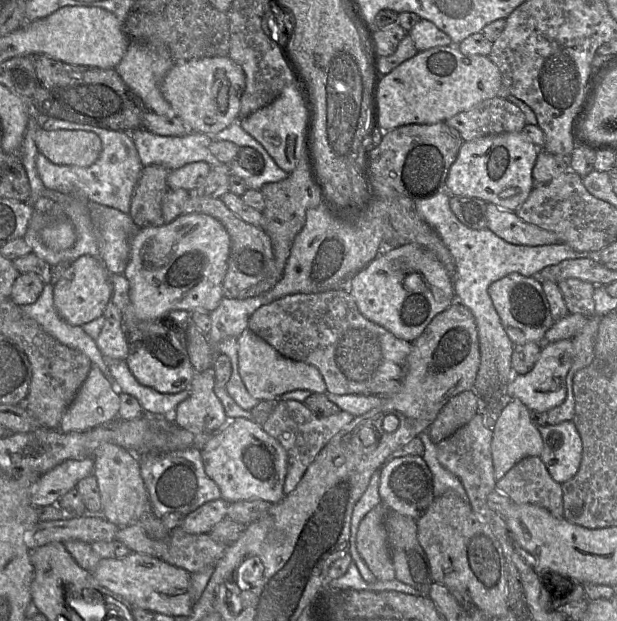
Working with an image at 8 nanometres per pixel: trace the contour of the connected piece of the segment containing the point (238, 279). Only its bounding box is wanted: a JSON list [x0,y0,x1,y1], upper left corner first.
[182,192,275,299]

